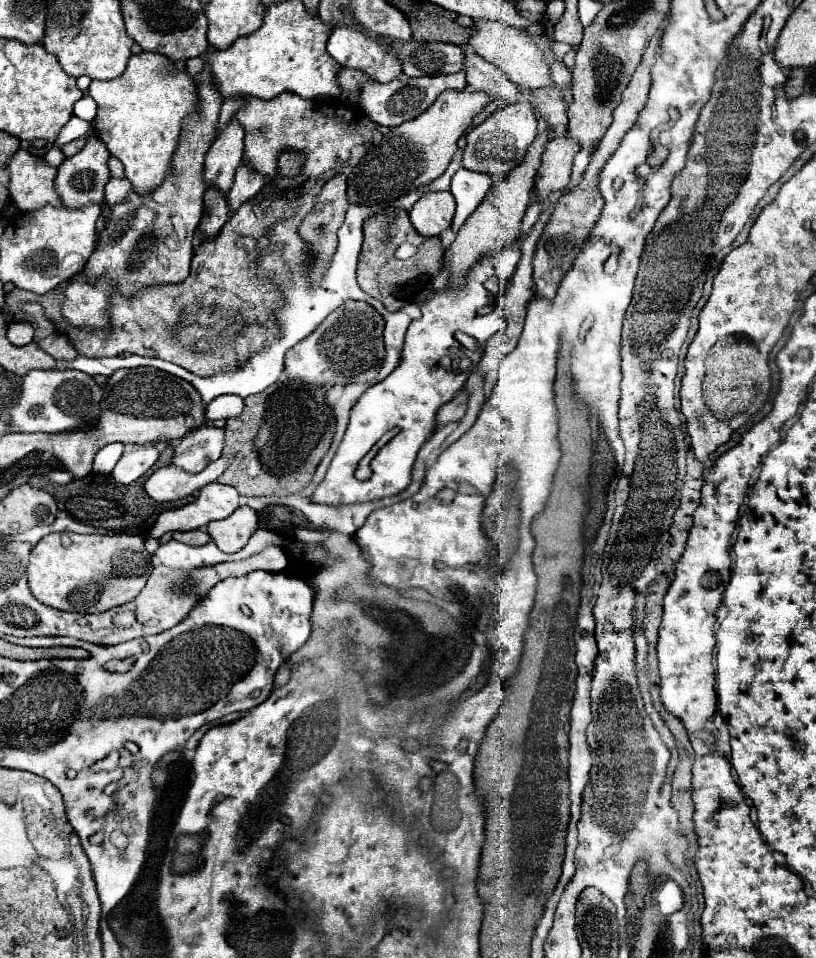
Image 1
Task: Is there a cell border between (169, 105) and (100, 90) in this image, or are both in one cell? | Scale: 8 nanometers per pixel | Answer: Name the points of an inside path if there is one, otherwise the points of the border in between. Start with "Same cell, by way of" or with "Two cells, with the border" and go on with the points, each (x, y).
Same cell, by way of (136, 95)

